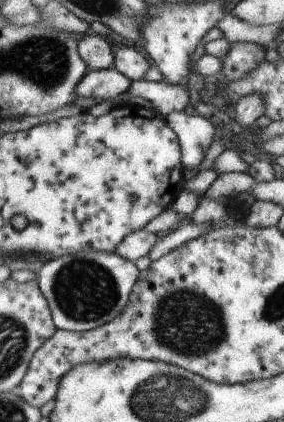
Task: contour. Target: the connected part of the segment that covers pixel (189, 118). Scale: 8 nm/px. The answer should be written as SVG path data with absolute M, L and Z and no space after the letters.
M173 112L165 119L179 138L181 163L186 173L201 163L213 140L218 138L219 128L205 118L186 112Z

